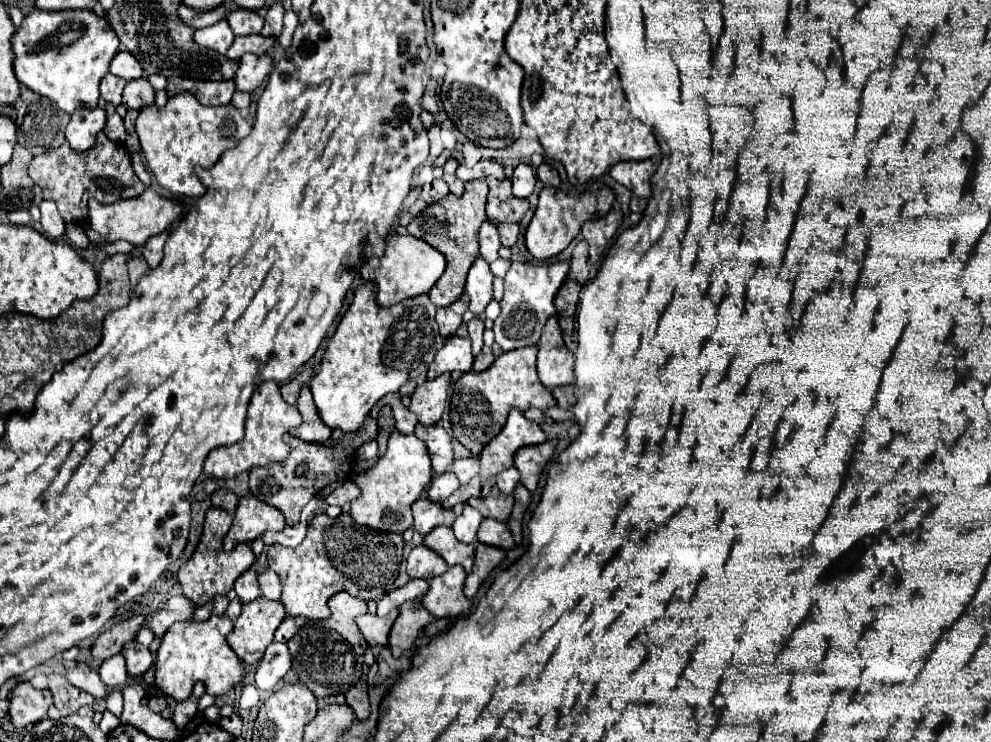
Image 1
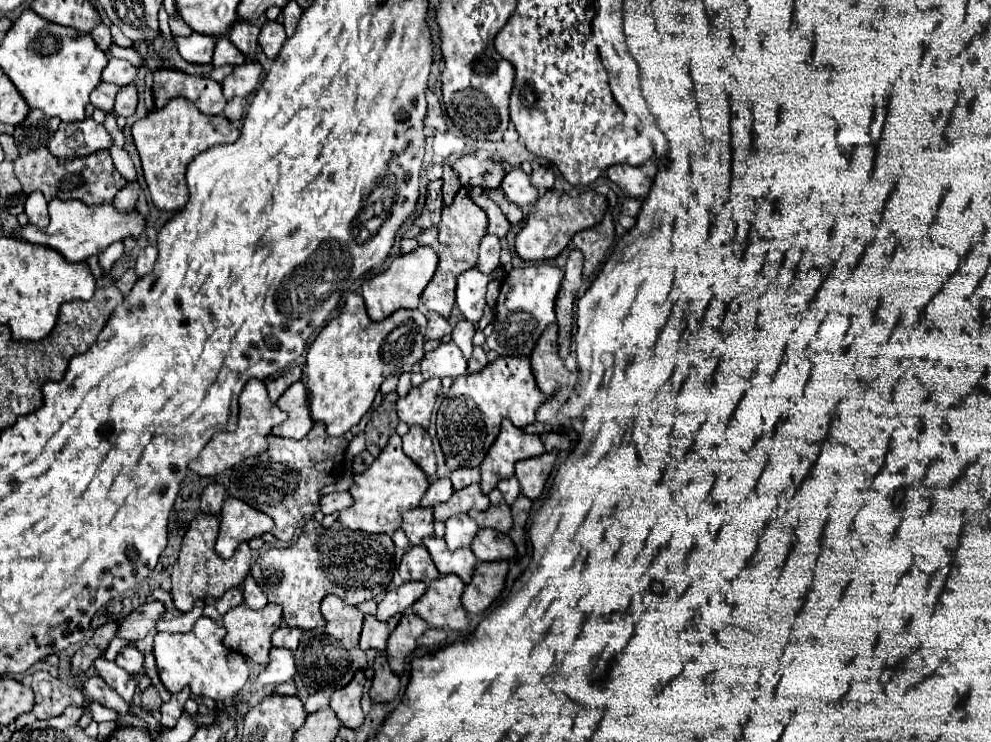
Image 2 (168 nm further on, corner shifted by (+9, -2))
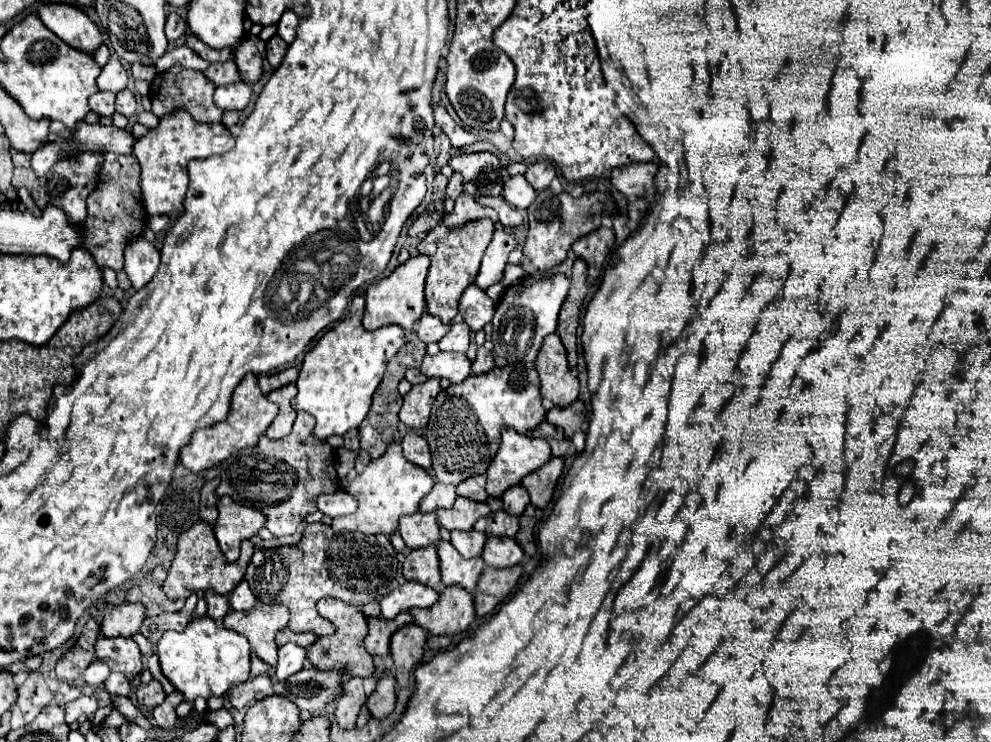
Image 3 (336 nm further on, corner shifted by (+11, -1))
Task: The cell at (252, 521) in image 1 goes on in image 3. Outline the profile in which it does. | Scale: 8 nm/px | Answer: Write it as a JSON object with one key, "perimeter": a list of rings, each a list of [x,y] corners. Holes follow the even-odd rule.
{"perimeter":[[[229,496],[219,498],[217,510],[219,510],[219,518],[213,524],[215,538],[225,558],[233,562],[239,556],[239,544],[255,536],[265,526],[265,516],[257,508],[245,508],[233,502]]]}

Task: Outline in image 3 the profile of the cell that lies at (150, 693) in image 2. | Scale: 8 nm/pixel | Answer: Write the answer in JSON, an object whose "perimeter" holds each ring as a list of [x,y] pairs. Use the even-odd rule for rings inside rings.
{"perimeter":[[[151,680],[149,684],[139,684],[135,696],[137,696],[137,704],[143,706],[145,710],[153,710],[165,700],[165,692],[157,680]]]}

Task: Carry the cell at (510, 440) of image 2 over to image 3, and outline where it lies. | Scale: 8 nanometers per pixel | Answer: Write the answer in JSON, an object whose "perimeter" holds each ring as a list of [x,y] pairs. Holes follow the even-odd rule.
{"perimeter":[[[503,428],[499,452],[485,472],[487,494],[501,496],[509,486],[519,484],[523,476],[541,468],[549,458],[551,448],[545,438],[533,438],[517,434],[511,428]]]}

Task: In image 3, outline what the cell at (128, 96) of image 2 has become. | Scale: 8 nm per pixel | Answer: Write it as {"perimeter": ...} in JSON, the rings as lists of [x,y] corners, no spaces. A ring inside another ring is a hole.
{"perimeter":[[[125,88],[125,90],[121,90],[121,92],[117,92],[117,112],[119,114],[123,114],[123,116],[133,116],[135,114],[135,106],[137,106],[137,100],[135,100],[135,94],[129,90],[129,88]]]}

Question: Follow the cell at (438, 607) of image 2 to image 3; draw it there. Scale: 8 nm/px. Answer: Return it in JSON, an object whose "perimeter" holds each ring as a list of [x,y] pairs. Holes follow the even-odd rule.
{"perimeter":[[[445,586],[439,592],[439,600],[429,608],[411,608],[409,614],[413,616],[413,622],[431,634],[461,634],[469,628],[469,624],[475,620],[475,608],[473,608],[473,596],[461,588],[461,586]]]}

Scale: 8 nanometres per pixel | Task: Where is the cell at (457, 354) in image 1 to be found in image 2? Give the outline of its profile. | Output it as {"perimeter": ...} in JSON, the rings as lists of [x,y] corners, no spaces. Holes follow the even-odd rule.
{"perimeter":[[[449,341],[449,343],[443,343],[439,345],[439,349],[427,353],[423,359],[421,359],[421,373],[425,379],[431,379],[431,377],[459,377],[459,375],[465,375],[467,373],[467,361],[463,357],[463,353],[459,351],[459,347]]]}

